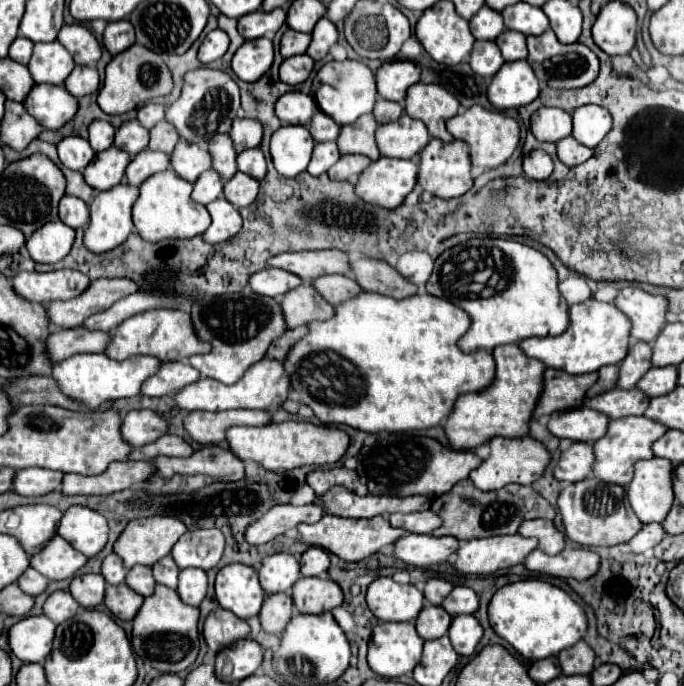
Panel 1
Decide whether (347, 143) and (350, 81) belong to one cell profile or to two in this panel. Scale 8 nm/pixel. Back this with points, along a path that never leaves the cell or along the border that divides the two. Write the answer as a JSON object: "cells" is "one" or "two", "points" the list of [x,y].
{"cells":"two","points":[[341,126],[352,124],[354,123],[354,121],[356,121],[356,119],[359,119],[364,115],[373,114]]}

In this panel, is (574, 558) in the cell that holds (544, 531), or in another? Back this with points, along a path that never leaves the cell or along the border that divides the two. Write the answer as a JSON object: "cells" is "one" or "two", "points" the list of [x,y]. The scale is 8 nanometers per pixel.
{"cells":"two","points":[[538,548],[544,551],[544,553],[547,553],[548,555],[552,556],[560,553],[560,551],[563,551],[567,546]]}

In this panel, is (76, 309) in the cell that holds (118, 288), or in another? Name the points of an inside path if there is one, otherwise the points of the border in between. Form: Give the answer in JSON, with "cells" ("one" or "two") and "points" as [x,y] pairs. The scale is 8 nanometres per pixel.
{"cells":"one","points":[[97,290]]}

